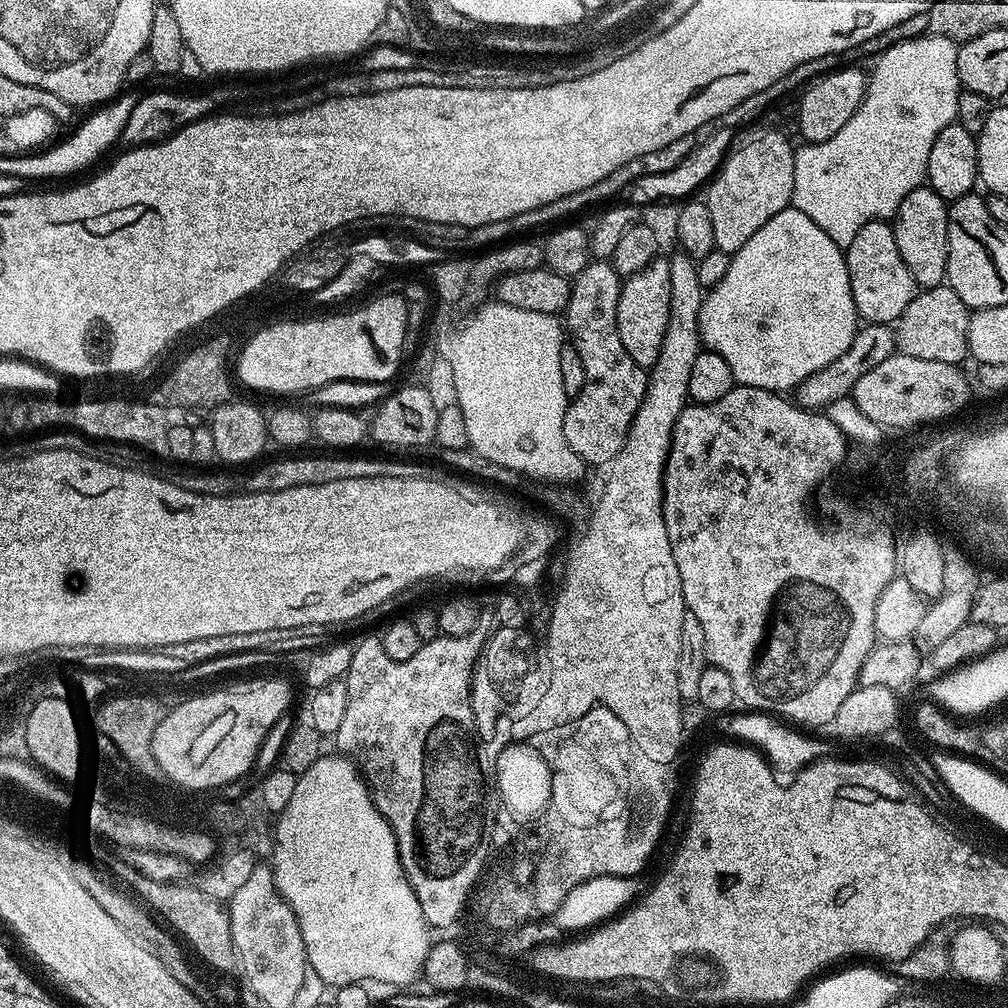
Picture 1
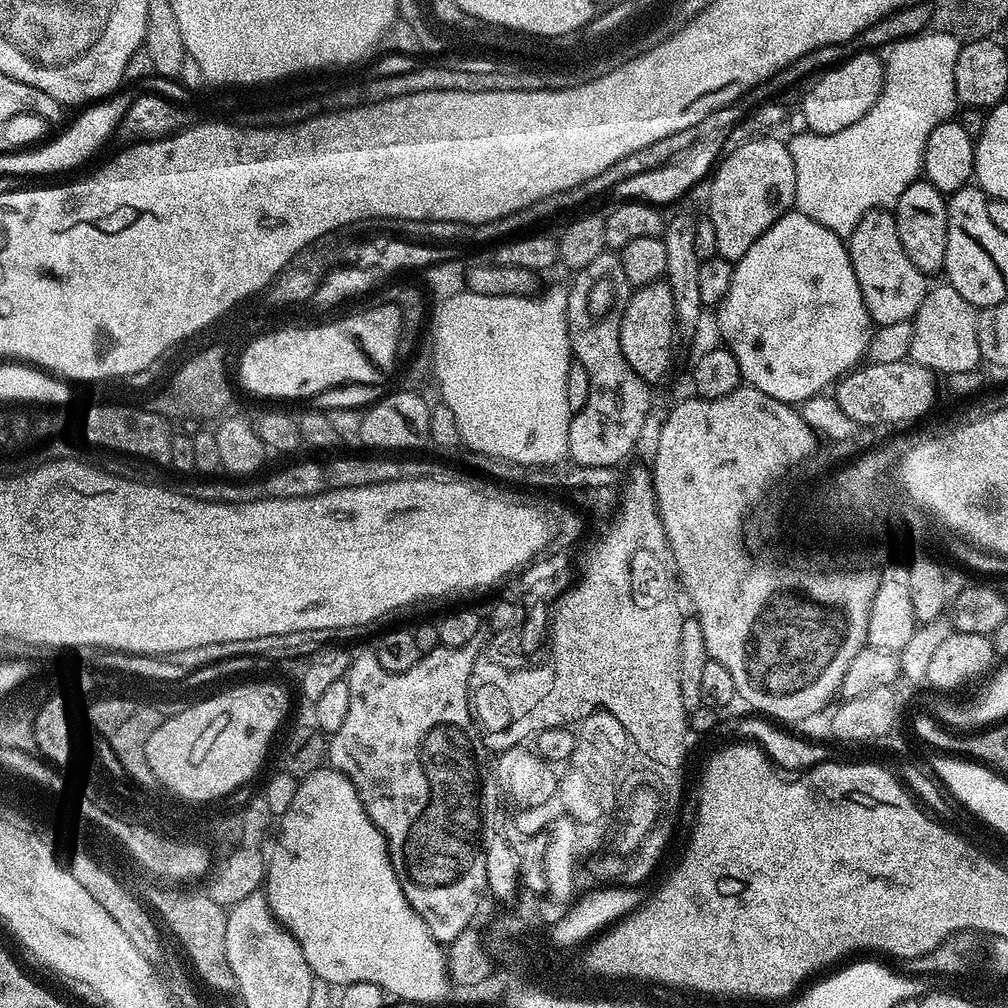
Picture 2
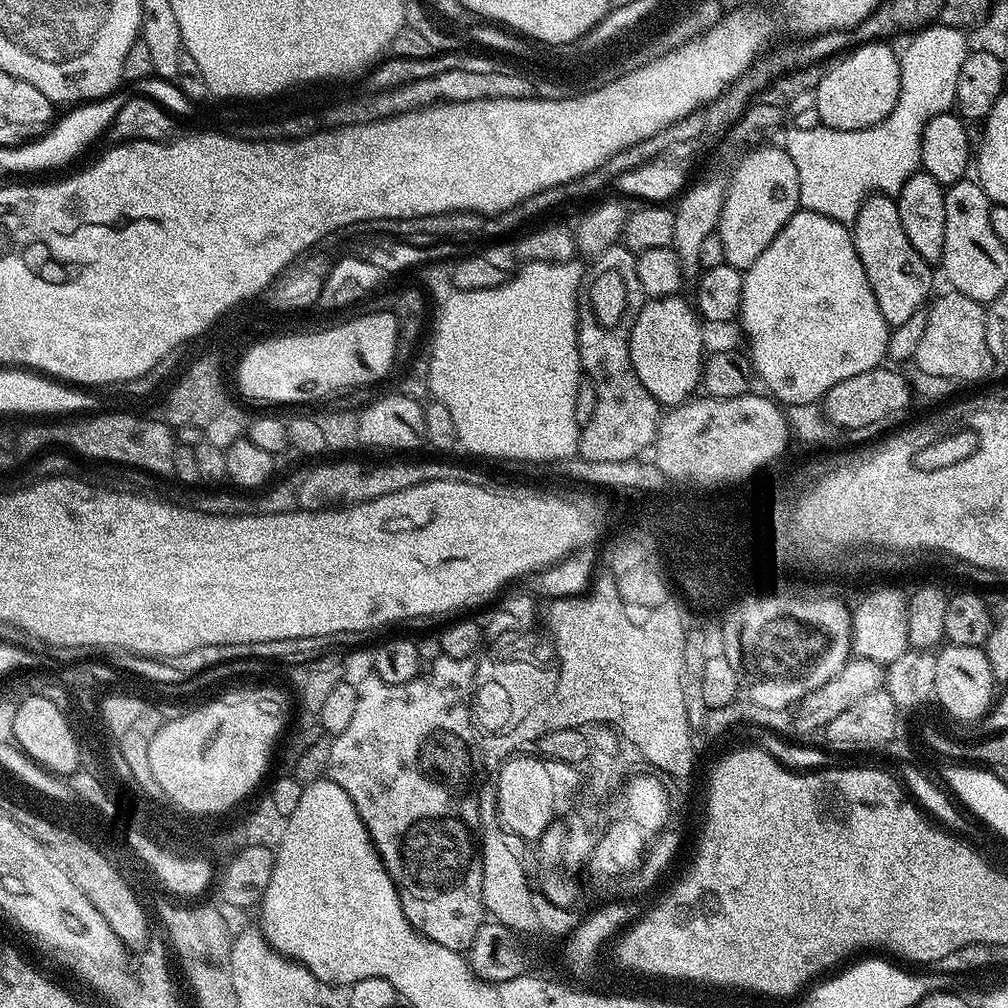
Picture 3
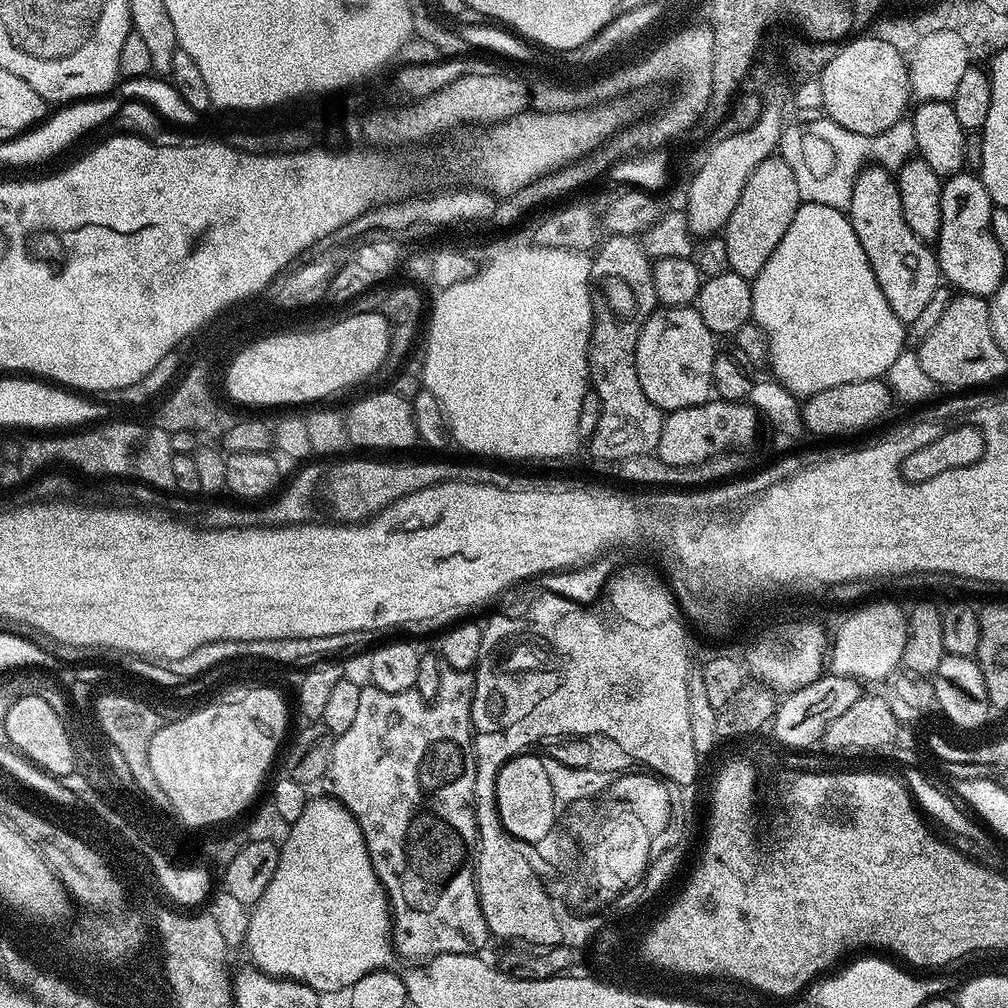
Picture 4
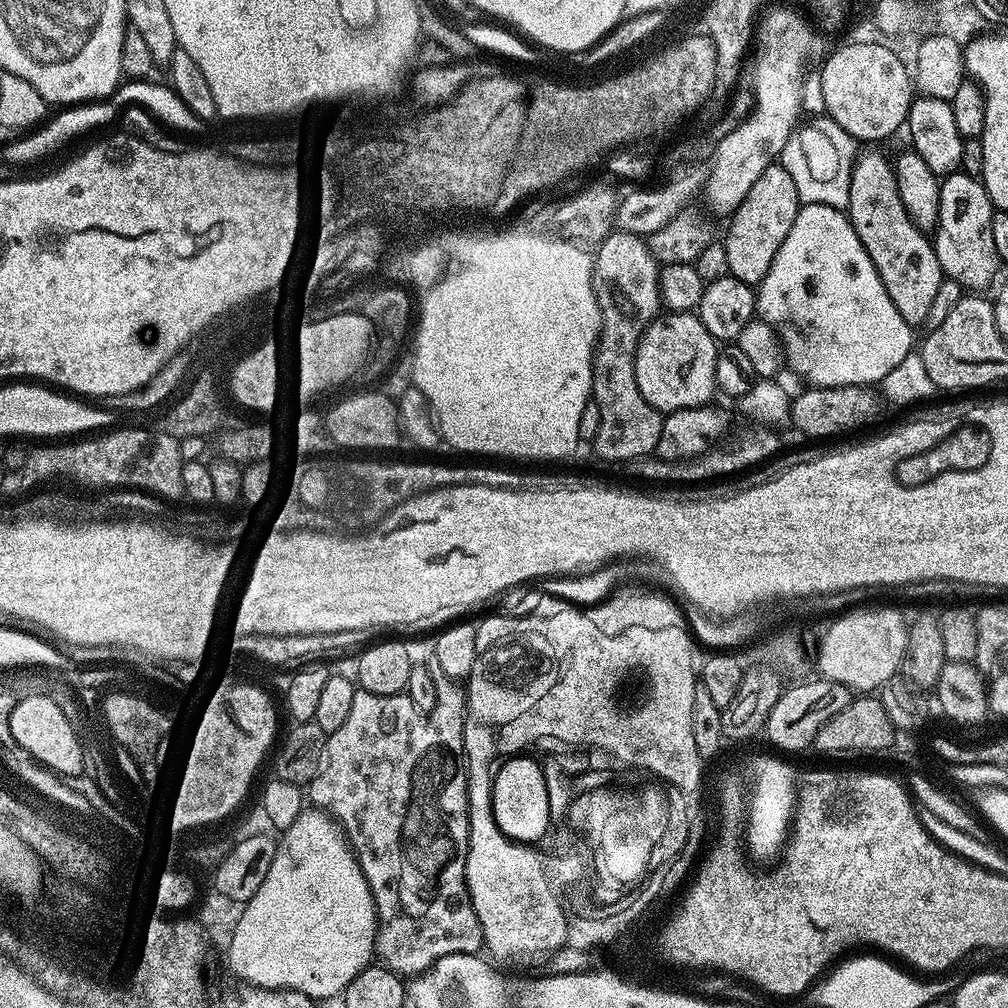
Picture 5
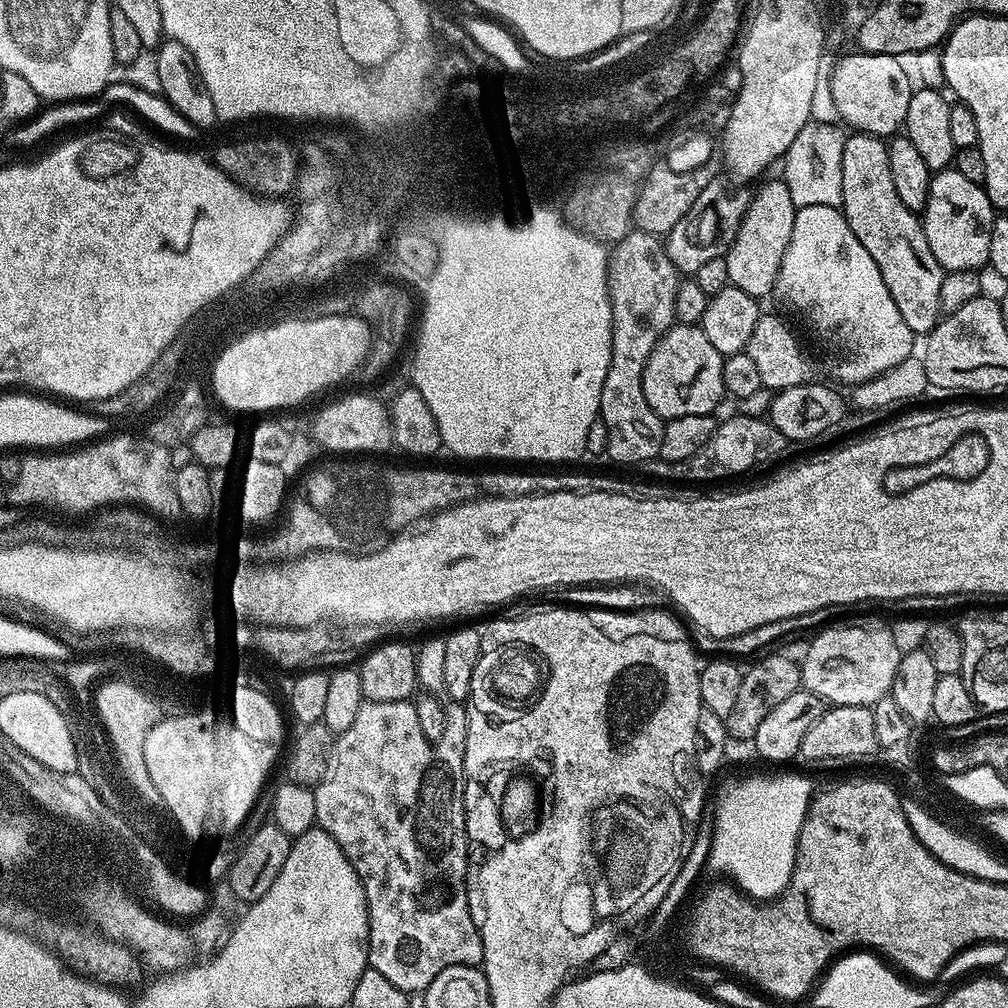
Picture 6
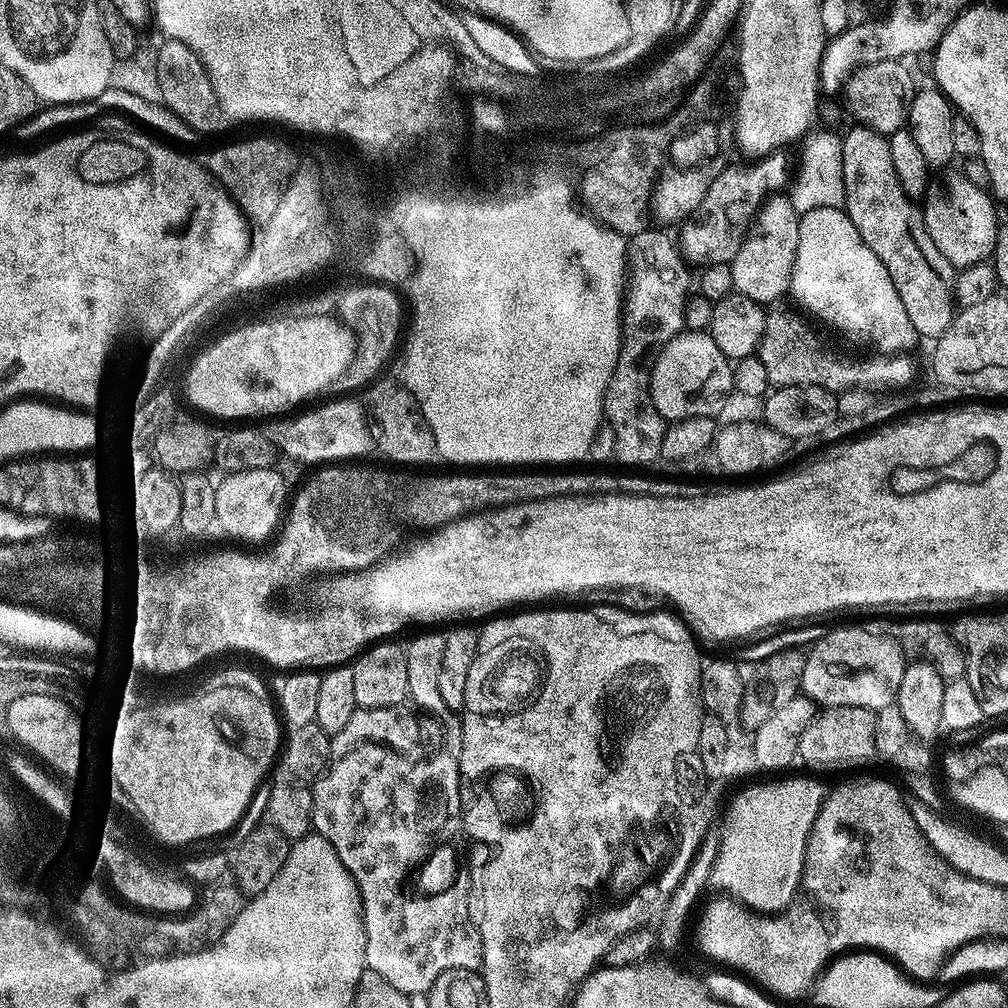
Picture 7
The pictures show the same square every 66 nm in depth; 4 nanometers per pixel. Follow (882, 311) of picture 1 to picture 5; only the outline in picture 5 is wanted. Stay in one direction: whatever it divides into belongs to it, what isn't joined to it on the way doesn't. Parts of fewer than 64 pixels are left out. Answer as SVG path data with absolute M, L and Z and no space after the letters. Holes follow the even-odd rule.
M863 152L855 157L852 165L846 215L854 226L866 254L870 254L870 262L874 262L878 270L882 286L886 286L886 294L890 294L890 302L898 306L898 314L902 314L902 318L906 318L910 325L923 325L930 314L930 306L934 306L938 286L946 279L944 271L940 268L933 241L920 231L910 214L906 214L906 206L902 206L902 198L898 198L898 182L893 161L887 160L880 152Z

